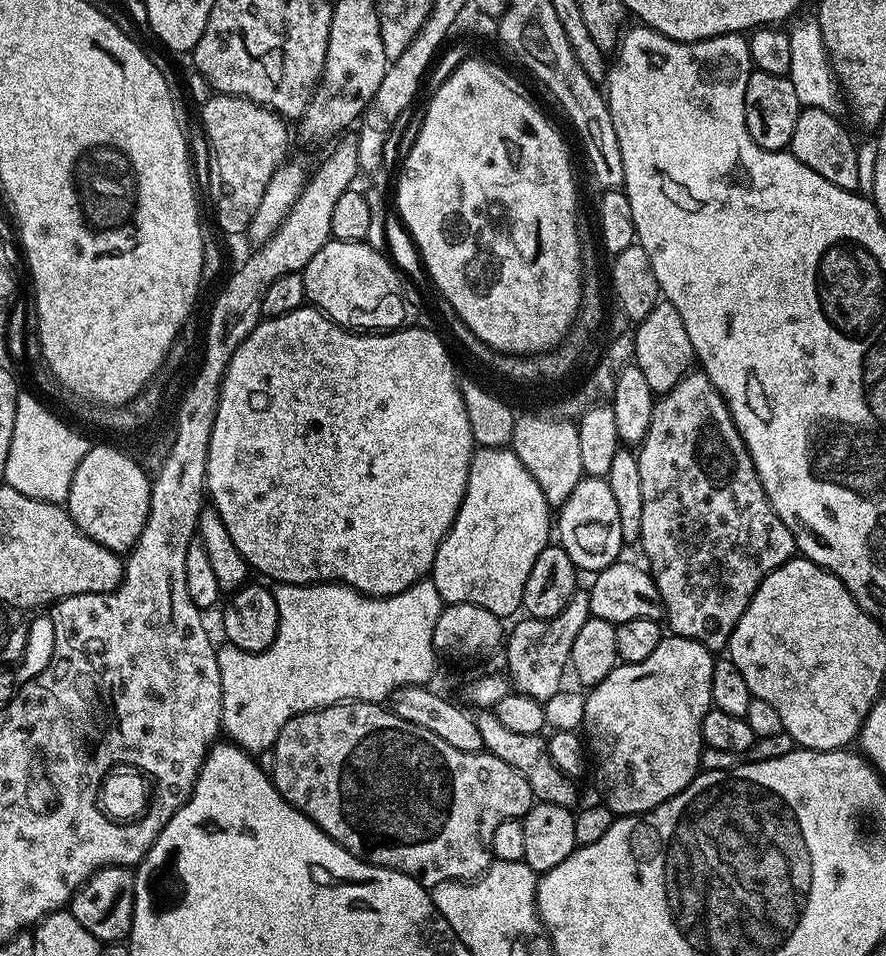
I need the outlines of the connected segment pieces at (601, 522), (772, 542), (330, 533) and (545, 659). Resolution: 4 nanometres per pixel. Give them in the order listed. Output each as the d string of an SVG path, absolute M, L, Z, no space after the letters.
M585 476L574 486L570 498L558 509L555 531L560 532L558 543L570 554L581 573L595 574L606 566L621 559L620 551L626 548L622 538L622 525L618 519L618 505L614 503L614 493L610 491L607 479Z
M703 370L689 371L687 376L683 376L674 386L674 390L663 393L657 399L652 417L650 418L650 430L646 430L646 438L638 446L638 471L642 477L642 530L638 541L639 547L644 547L644 556L648 559L647 567L652 573L652 578L658 586L658 594L664 603L666 613L666 624L675 635L685 636L694 642L698 642L703 648L708 649L713 654L720 654L728 647L728 639L750 598L758 590L758 586L769 576L778 566L782 566L787 560L793 559L797 555L798 549L790 530L778 518L774 506L766 498L766 490L762 490L762 482L758 478L758 470L754 470L754 462L748 453L746 442L734 426L734 418L722 398L722 394L712 383Z
M305 306L294 310L290 314L281 316L270 316L261 319L259 326L244 339L242 346L234 350L234 354L228 363L228 369L224 375L224 380L220 383L220 397L218 398L218 408L214 418L214 426L210 430L210 446L208 447L208 457L206 458L206 478L204 487L207 499L211 507L216 509L218 518L222 518L222 526L226 526L226 534L230 536L230 542L238 546L238 554L248 564L249 569L261 572L264 576L269 576L272 582L282 584L323 584L325 582L335 582L345 584L355 592L360 592L364 596L393 596L402 590L406 590L411 584L425 579L431 573L434 566L434 558L438 554L438 546L444 540L444 536L450 530L454 518L464 501L466 494L466 482L470 474L470 462L474 451L474 441L470 434L470 418L466 418L466 402L462 402L460 393L461 381L456 380L456 368L452 365L452 360L448 357L448 348L431 332L428 328L412 328L416 326L405 326L399 330L388 330L383 334L361 334L356 330L343 328L341 324L335 324L330 317L311 306Z
M578 590L570 598L566 610L554 618L545 620L533 620L531 618L517 619L516 625L506 636L507 675L515 691L526 694L540 703L544 703L560 692L563 687L564 674L569 669L568 659L570 650L574 646L574 638L588 617L592 615L590 610L590 598L587 591Z

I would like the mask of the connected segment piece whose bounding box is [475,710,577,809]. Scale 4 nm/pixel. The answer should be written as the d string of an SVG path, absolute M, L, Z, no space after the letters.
M492 710L481 711L475 717L475 722L478 734L484 743L484 751L494 754L498 758L502 758L502 762L514 766L514 770L518 770L518 774L522 774L522 778L526 778L526 782L530 782L532 795L539 803L571 809L577 807L576 788L572 785L575 784L573 777L564 776L562 770L558 770L558 766L550 758L548 741L543 735L517 734L514 730L502 726L502 722L498 722L496 713Z

